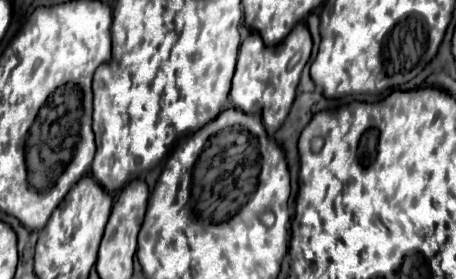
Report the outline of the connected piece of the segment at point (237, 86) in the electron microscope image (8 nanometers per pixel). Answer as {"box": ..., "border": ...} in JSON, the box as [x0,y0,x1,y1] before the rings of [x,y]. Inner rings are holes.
{"box":[230,24,312,136],"border":[[[298,24],[286,36],[286,40],[276,44],[276,48],[264,46],[264,42],[260,40],[260,36],[256,36],[256,32],[252,32],[240,46],[230,98],[238,110],[242,110],[246,114],[260,114],[268,136],[276,134],[276,130],[282,126],[282,122],[286,120],[286,116],[290,112],[290,106],[296,96],[300,72],[310,58],[310,50],[312,50],[312,36],[304,24]],[[298,52],[302,54],[300,62],[292,70],[288,70],[288,62]]]}

